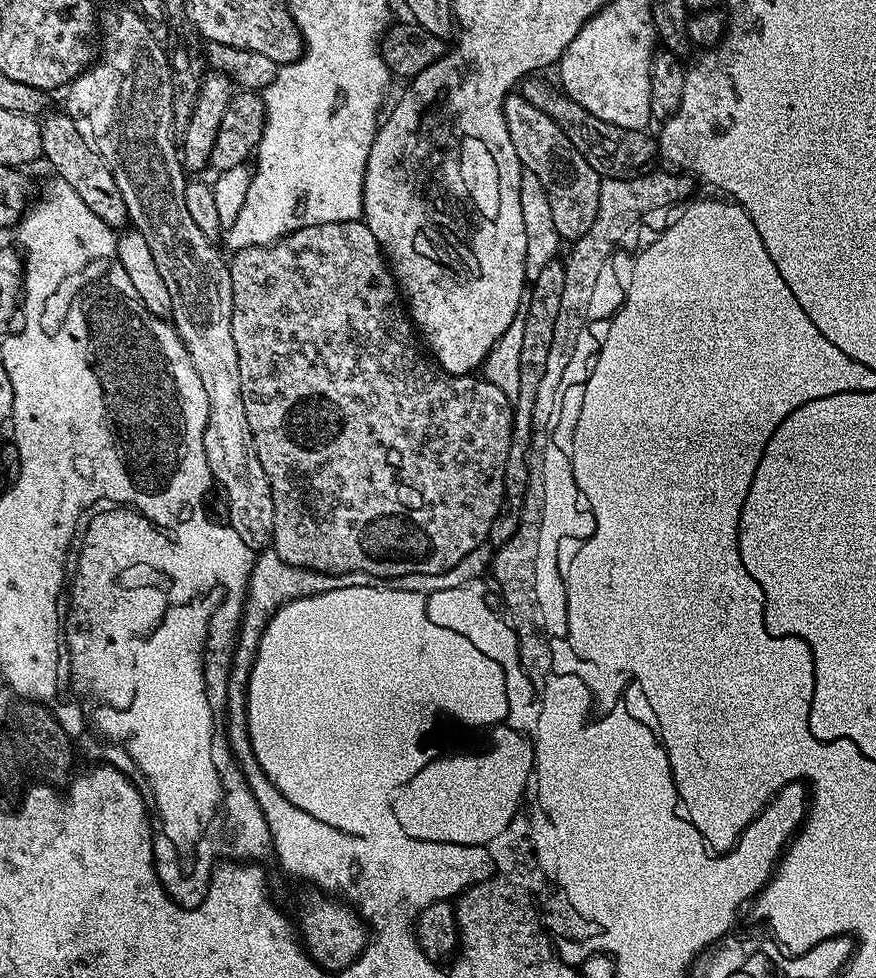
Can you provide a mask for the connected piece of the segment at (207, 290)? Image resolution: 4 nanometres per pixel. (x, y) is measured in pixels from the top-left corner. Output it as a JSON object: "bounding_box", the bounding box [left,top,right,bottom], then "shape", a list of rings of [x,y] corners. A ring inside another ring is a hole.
{"bounding_box":[150,220,274,550],"shape":[[[180,220],[180,228],[188,228],[188,240],[176,240],[176,244],[152,244],[150,250],[162,274],[162,282],[170,290],[172,320],[185,343],[194,370],[202,378],[208,395],[208,429],[204,431],[204,445],[208,465],[215,483],[229,494],[229,518],[227,523],[239,534],[242,542],[253,550],[268,548],[274,530],[274,498],[272,487],[258,462],[256,447],[252,441],[246,406],[240,393],[238,374],[238,350],[234,350],[232,333],[232,273],[220,261],[213,241],[203,236],[194,220]]]}

